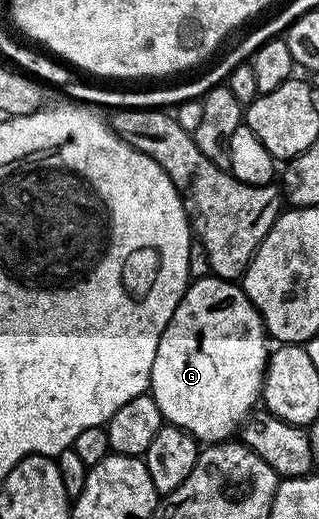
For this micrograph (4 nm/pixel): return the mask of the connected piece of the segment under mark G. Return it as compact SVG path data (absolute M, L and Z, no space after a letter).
M214 276L194 279L184 292L181 304L177 304L177 312L173 312L173 320L169 320L169 324L161 336L161 344L157 344L157 356L153 356L153 372L151 373L149 393L155 399L157 408L161 408L164 419L172 426L179 426L181 429L187 430L200 443L214 444L228 441L234 435L231 433L234 430L236 433L247 421L252 413L251 405L260 401L263 393L263 376L267 373L269 357L267 342L269 343L269 335L267 329L263 327L263 317L259 315L257 308L249 300L249 296L243 290L242 285L226 278L216 278Z

